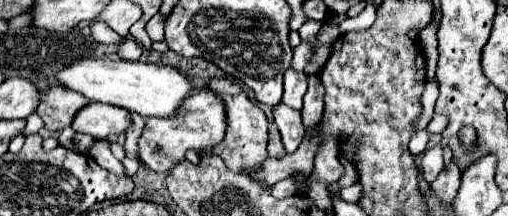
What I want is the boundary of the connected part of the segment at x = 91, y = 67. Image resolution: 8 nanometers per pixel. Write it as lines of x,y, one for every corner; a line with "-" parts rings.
78,60
70,68
58,72
62,86
84,94
92,102
104,102
118,108
126,108
144,118
160,116
172,118
184,106
184,100
196,92
192,80
174,66
150,64
150,62
130,62
130,60

